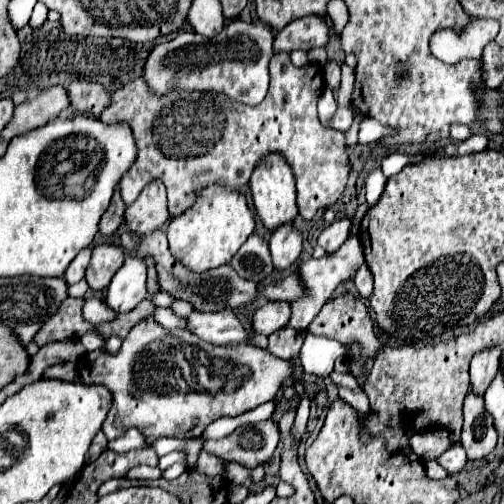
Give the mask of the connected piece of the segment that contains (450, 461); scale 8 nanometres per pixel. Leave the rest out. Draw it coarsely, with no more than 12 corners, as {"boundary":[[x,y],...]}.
{"boundary":[[452,445],[438,463],[452,475],[468,463],[464,447]]}

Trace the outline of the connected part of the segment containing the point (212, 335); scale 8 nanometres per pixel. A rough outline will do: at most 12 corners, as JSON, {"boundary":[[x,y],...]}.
{"boundary":[[232,309],[186,317],[186,329],[214,345],[238,341],[268,347],[244,331]]}

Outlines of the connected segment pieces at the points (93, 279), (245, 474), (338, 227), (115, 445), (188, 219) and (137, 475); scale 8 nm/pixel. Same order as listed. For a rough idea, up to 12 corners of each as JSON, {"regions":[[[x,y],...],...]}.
{"regions":[[[96,245],[86,269],[90,289],[108,287],[124,263],[116,245]],[[228,463],[226,473],[234,483],[250,485],[250,471],[238,463]],[[350,219],[330,223],[318,237],[326,253],[334,253],[350,233]],[[128,429],[110,441],[108,449],[126,453],[146,445],[138,431]],[[200,193],[170,221],[190,269],[226,265],[254,233],[244,193]],[[132,467],[126,479],[160,479],[158,467]]]}

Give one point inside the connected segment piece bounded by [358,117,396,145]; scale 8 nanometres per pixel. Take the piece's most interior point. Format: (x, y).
(371, 131)

